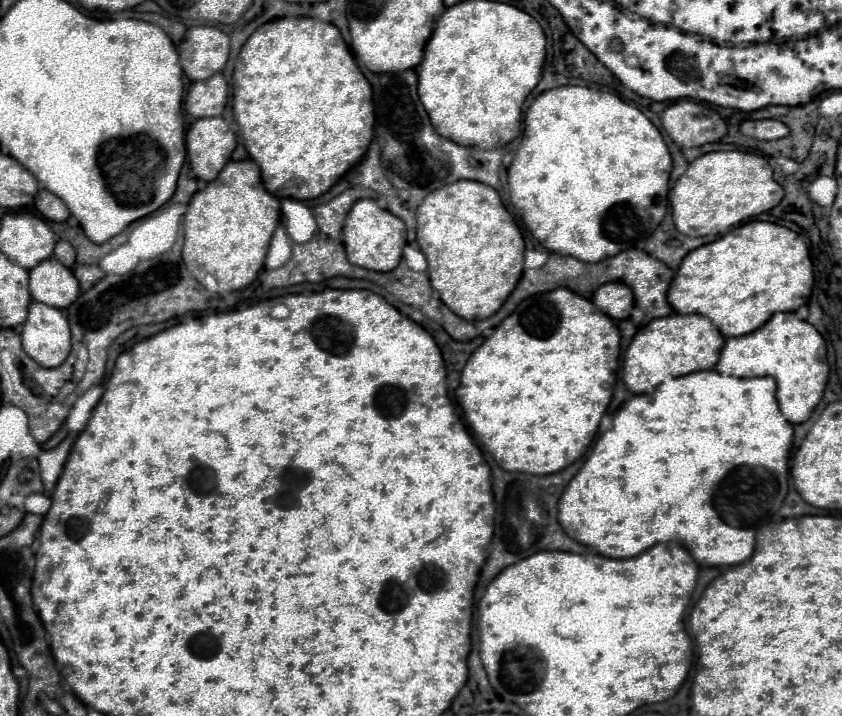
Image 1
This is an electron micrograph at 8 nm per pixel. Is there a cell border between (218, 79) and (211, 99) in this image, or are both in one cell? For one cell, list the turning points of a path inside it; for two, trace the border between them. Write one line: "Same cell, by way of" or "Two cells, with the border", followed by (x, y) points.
Same cell, by way of (221, 90), (214, 102)

